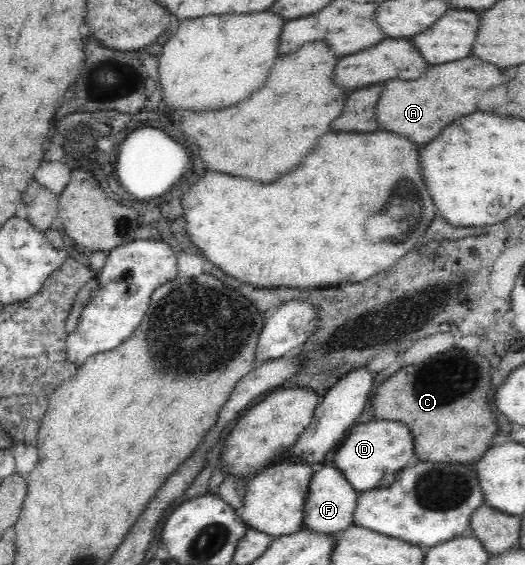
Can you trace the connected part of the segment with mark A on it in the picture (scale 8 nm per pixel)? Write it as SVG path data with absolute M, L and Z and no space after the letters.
M464 58L450 64L428 66L428 72L418 80L390 80L376 104L376 122L380 128L406 136L416 144L426 144L440 134L444 126L476 112L476 98L492 86L502 84L502 74L494 64L478 58Z

